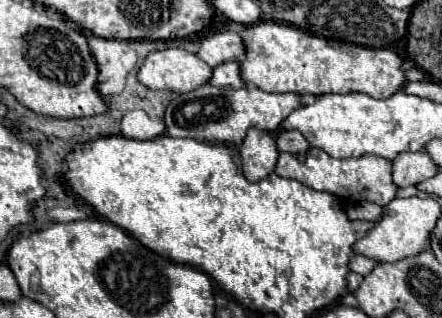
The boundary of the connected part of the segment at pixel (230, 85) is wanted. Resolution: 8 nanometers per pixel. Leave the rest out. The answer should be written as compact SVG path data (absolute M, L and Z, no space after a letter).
M229 61L229 63L221 63L213 69L213 75L209 79L211 85L215 87L227 87L227 89L241 89L245 87L241 75L239 75L239 63L237 61Z

